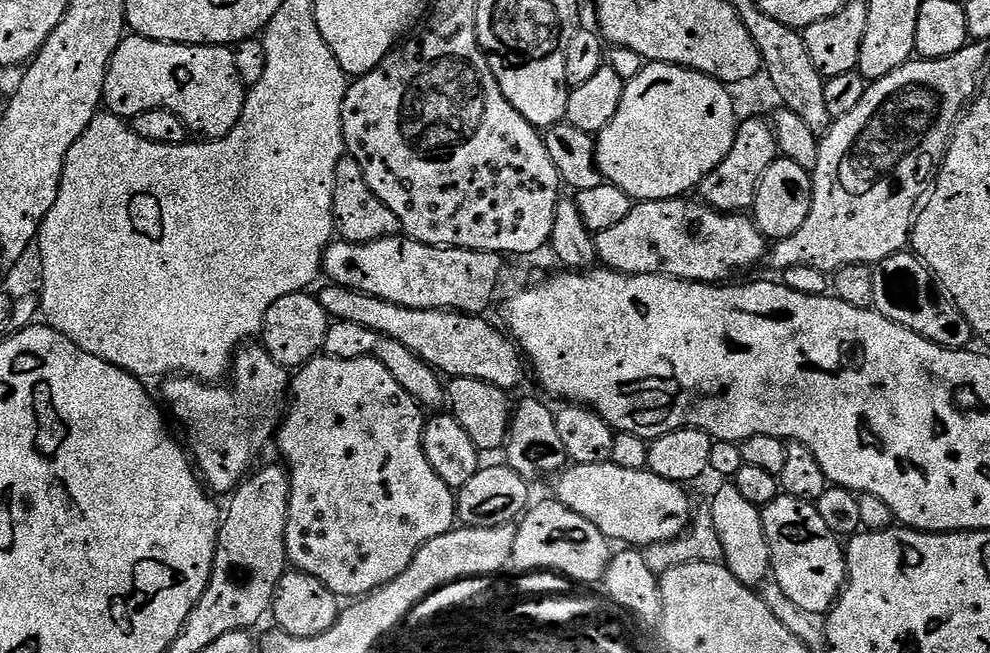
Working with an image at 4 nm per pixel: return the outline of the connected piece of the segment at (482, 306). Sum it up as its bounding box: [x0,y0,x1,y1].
[322,234,520,314]

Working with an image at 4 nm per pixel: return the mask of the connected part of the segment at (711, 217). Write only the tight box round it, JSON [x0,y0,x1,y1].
[595,198,766,284]

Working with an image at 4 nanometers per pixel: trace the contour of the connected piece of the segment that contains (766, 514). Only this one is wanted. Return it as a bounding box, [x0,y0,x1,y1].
[762,494,848,616]

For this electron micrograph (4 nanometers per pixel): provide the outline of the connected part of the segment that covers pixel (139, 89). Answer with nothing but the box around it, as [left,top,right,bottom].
[103,35,246,140]

